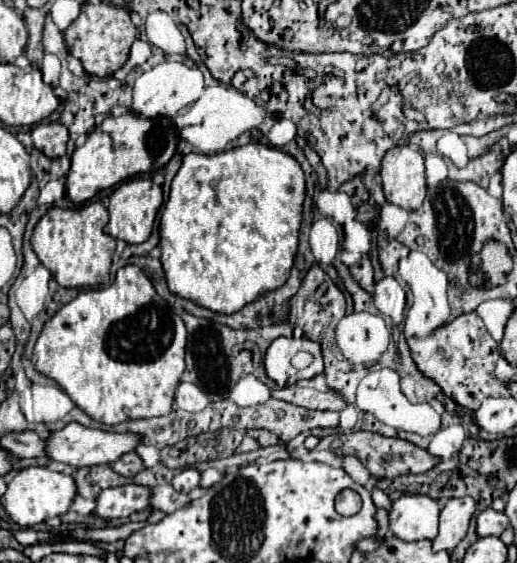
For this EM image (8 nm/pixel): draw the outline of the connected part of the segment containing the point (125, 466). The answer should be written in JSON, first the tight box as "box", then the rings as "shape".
{"box":[111,452,143,476],"shape":[[[127,452],[127,454],[123,454],[117,462],[113,462],[111,468],[113,468],[117,474],[121,474],[121,476],[135,476],[137,472],[143,470],[143,462],[141,462],[141,458],[137,456],[137,452]]]}

